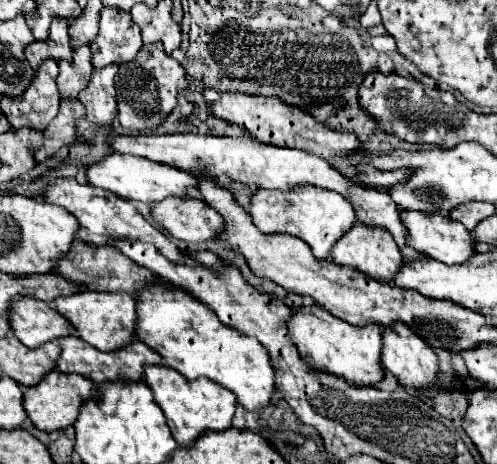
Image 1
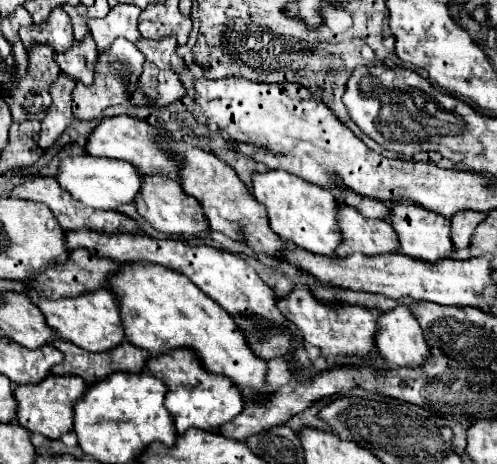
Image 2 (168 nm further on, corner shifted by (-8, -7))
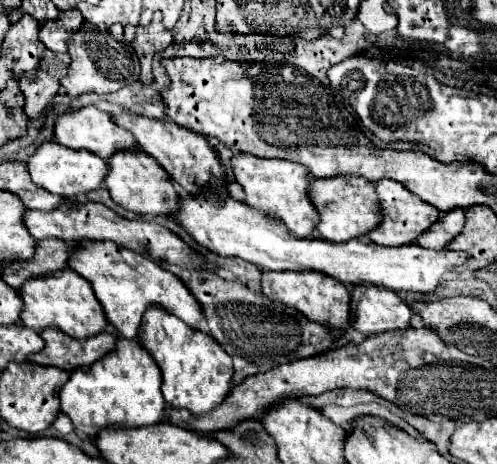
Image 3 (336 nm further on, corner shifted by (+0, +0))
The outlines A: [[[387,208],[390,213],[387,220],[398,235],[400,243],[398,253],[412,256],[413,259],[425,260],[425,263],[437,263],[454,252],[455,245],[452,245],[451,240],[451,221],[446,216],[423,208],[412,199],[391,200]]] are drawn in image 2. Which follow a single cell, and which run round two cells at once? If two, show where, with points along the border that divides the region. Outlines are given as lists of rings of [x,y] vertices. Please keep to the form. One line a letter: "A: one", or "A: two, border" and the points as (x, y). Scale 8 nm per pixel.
A: one

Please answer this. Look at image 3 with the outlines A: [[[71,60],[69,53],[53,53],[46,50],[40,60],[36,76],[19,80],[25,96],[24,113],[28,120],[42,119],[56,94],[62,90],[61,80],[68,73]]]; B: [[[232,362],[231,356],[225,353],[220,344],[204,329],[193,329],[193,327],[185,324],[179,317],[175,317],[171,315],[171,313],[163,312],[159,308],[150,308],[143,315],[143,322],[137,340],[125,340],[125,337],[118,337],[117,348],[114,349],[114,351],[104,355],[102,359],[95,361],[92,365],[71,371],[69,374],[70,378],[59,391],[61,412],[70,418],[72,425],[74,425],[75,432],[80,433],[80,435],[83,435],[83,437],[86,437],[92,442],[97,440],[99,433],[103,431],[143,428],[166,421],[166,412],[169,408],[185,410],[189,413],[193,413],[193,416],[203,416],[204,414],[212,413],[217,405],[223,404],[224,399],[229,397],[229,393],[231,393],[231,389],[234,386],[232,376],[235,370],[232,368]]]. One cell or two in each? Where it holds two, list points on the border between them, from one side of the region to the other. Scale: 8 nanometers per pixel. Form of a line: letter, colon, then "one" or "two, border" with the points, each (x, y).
A: one
B: two, border (136, 340), (151, 357), (161, 373), (160, 389), (168, 408)

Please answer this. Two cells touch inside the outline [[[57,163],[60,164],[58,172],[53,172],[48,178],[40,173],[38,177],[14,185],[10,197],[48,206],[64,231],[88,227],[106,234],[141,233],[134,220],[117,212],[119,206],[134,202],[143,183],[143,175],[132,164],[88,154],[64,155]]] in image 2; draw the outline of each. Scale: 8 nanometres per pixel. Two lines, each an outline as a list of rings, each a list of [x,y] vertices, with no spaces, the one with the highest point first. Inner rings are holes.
[[[84,154],[84,156],[64,155],[57,163],[60,164],[58,172],[53,172],[52,176],[58,181],[58,185],[77,202],[89,208],[117,211],[119,206],[134,202],[143,183],[140,171],[123,160]]]
[[[42,173],[38,175],[38,177],[32,178],[31,180],[26,179],[22,183],[19,183],[19,185],[14,185],[11,190],[12,192],[10,192],[10,197],[16,199],[22,198],[22,200],[28,200],[48,206],[50,211],[52,211],[53,216],[55,216],[56,221],[58,221],[58,224],[60,224],[60,227],[64,231],[88,227],[92,230],[97,230],[97,232],[105,232],[106,234],[119,232],[141,233],[141,231],[137,229],[137,223],[128,216],[125,216],[125,214],[119,214],[114,210],[103,210],[84,206],[81,202],[77,202],[72,195],[64,191],[52,175],[49,175],[48,178],[44,178]]]

